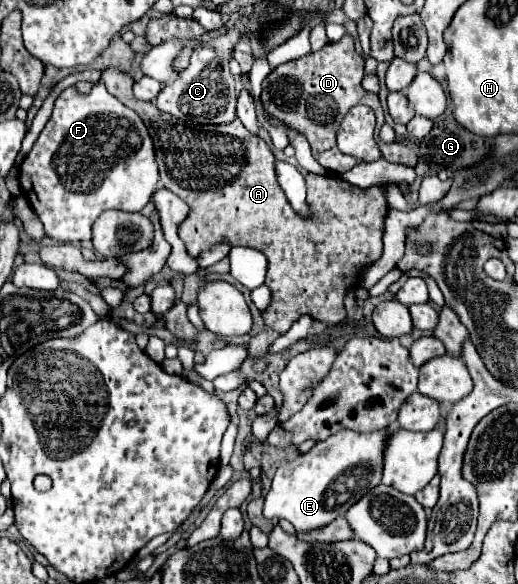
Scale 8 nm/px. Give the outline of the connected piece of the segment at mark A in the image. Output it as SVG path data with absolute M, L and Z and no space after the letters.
M107 67L101 71L101 81L123 105L133 109L143 119L155 145L155 157L163 187L179 195L189 205L189 215L179 225L179 237L191 257L199 257L203 251L211 249L217 243L259 249L269 261L265 285L271 289L271 303L261 313L261 317L267 327L279 333L287 333L289 327L305 313L327 325L335 325L345 319L345 295L361 285L361 275L383 255L383 231L385 217L389 211L385 185L371 185L369 189L361 189L353 187L347 181L341 181L341 177L323 177L307 173L305 183L309 215L301 217L293 211L283 191L279 189L273 167L273 151L261 137L249 133L239 119L227 125L183 123L171 115L163 115L153 103L135 99L131 91L133 77L125 71L117 67Z

